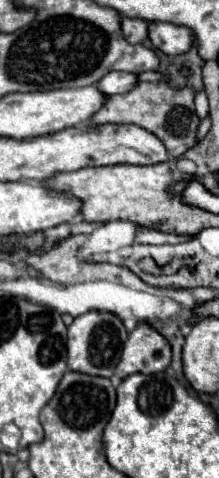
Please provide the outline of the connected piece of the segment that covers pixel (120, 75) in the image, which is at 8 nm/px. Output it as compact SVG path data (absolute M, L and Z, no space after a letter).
M112 72L108 74L108 78L102 78L98 82L100 90L104 90L104 94L124 94L128 90L132 90L134 86L138 86L138 74L132 72Z

